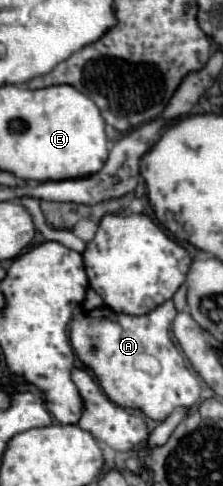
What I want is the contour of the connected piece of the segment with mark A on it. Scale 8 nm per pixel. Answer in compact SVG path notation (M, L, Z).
M172 300L160 304L156 310L144 314L144 316L128 316L128 314L118 314L112 312L108 306L100 306L96 310L80 310L70 324L70 342L74 346L74 352L80 356L82 364L88 366L98 382L104 394L118 406L122 408L136 408L144 412L148 418L162 422L176 406L194 406L200 398L200 380L197 378L198 372L186 358L184 350L180 348L172 324L176 316L176 308Z

